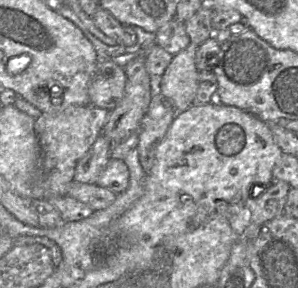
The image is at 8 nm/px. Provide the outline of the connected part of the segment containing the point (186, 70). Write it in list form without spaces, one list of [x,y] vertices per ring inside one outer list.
[[[190,43],[173,56],[164,74],[155,81],[157,90],[177,112],[183,112],[195,103],[199,71],[195,54],[199,45]]]

